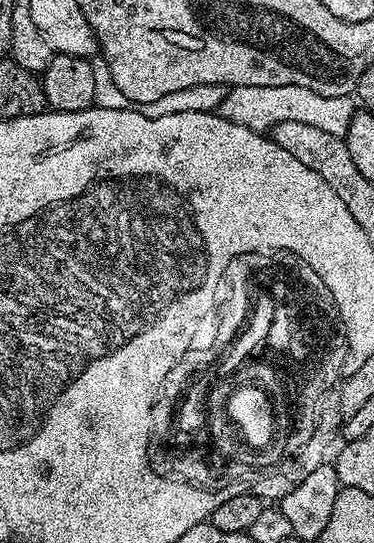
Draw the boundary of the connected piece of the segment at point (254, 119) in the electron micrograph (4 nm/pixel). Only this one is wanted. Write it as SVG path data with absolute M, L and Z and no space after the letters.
M286 85L285 87L228 88L217 113L218 116L229 119L229 123L249 127L261 134L274 130L277 123L292 121L293 123L309 123L309 127L321 127L321 131L329 131L329 135L346 138L347 128L356 111L356 102L350 96L326 97L317 95L317 91L309 91L300 85Z

